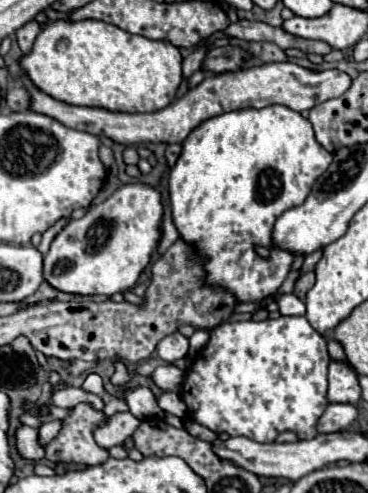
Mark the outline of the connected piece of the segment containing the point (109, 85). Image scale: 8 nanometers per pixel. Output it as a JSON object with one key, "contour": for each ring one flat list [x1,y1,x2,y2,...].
{"contour":[[56,20,46,24,36,36,32,52,22,58,22,68,34,86,56,100,74,106,98,106,112,112,158,112,176,100,178,86,182,84,182,54,176,46,164,40,134,36,100,20]]}

